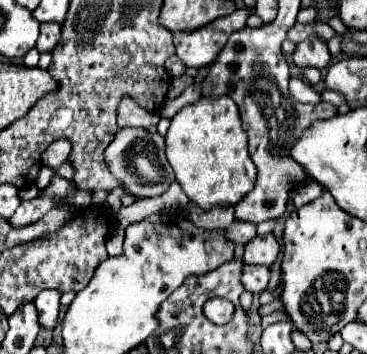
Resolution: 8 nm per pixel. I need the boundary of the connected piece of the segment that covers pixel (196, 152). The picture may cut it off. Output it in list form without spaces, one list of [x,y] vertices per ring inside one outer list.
[[[203,97],[197,103],[185,105],[171,119],[165,141],[167,161],[179,185],[189,201],[197,203],[201,209],[211,209],[221,203],[235,205],[253,189],[257,169],[247,153],[247,135],[241,125],[239,109],[231,97]]]

